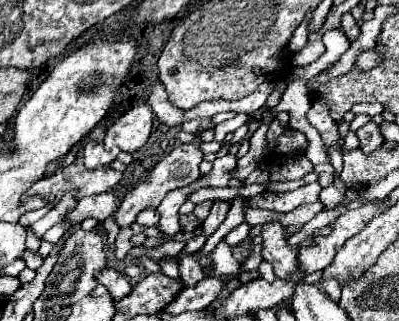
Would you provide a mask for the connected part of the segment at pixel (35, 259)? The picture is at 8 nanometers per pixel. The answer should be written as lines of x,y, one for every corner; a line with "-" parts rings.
26,247
26,251
20,255
20,259
24,259
26,267
30,267
30,269
34,269
34,271
44,263
44,257
40,257
36,251
30,251
28,247

